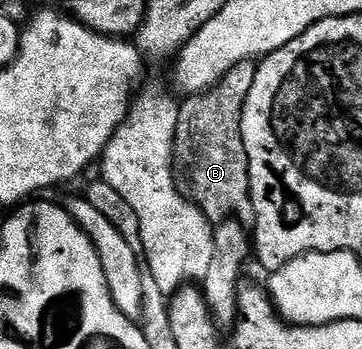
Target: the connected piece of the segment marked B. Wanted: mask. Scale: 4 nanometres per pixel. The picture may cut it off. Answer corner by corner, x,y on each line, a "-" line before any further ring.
252,62
236,64
217,86
189,97
188,103
185,101
180,108
174,166
183,185
192,189
191,201
213,224
229,220
248,224
254,218
250,164
242,136
242,112
246,108
246,96
250,96
250,88
254,88
255,75
256,66

